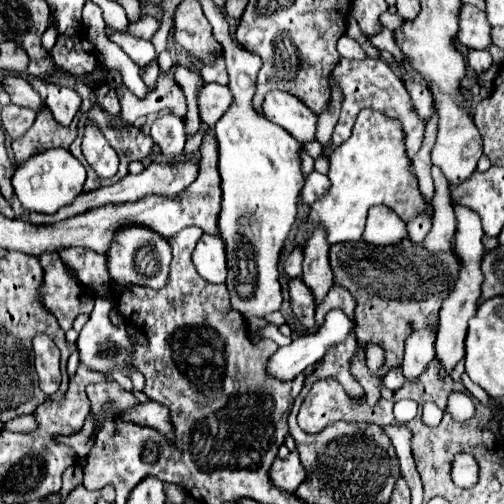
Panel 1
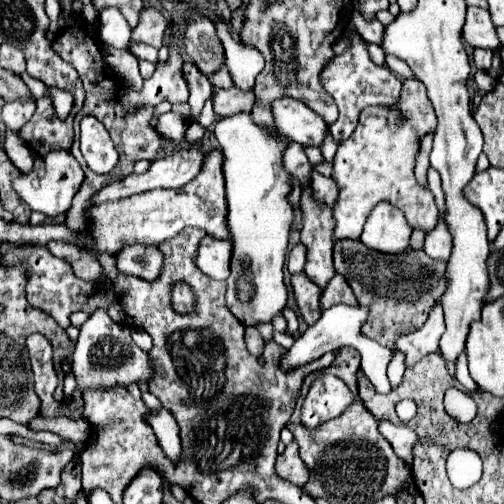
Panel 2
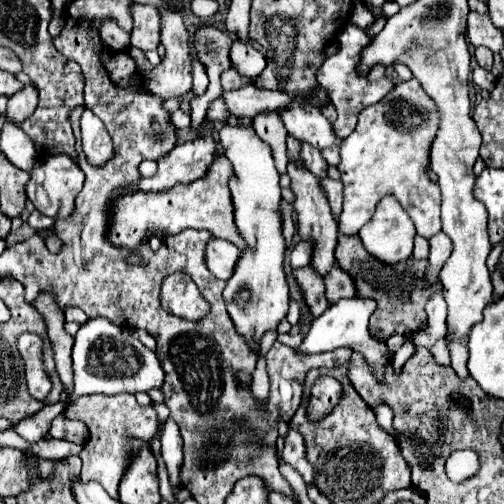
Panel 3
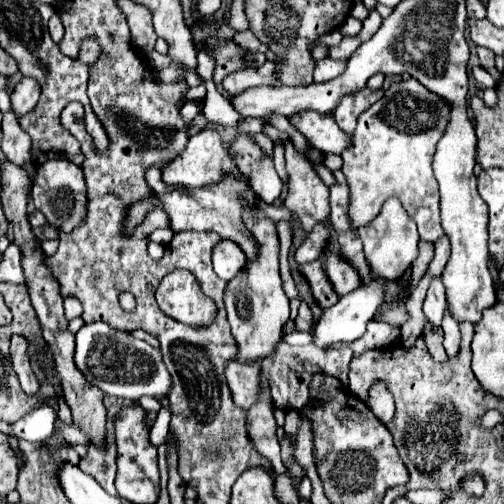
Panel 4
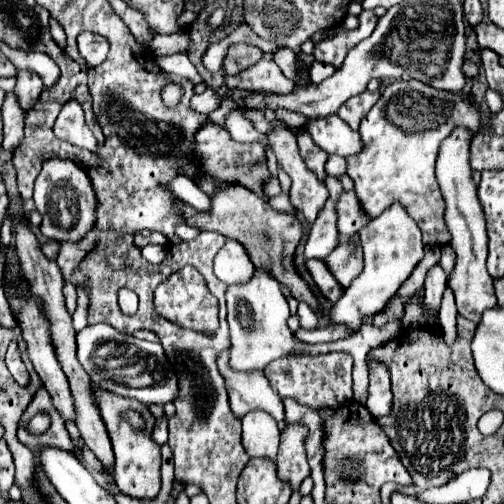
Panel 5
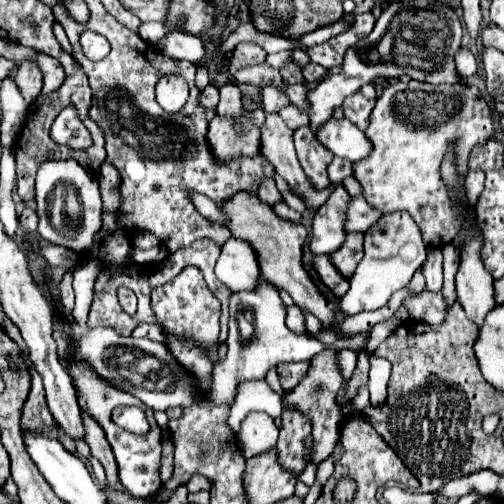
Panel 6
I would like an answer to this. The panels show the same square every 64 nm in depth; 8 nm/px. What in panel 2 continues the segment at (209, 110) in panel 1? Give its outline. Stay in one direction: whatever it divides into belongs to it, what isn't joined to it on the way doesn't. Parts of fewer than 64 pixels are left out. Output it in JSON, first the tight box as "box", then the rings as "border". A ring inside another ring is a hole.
{"box":[212,88,254,118],"border":[[[214,88],[214,94],[212,94],[212,108],[214,108],[214,114],[218,118],[222,116],[232,116],[236,112],[240,112],[240,108],[248,108],[248,112],[252,110],[254,106],[254,96],[252,92],[236,92],[234,88]]]}

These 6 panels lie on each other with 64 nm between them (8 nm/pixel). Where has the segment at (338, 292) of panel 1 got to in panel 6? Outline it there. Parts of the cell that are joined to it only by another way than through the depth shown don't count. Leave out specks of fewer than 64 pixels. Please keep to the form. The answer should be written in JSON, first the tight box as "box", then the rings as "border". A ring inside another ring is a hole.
{"box":[330,232,362,278],"border":[[[360,232],[348,234],[344,244],[330,254],[330,260],[344,278],[350,278],[362,260],[362,234]]]}

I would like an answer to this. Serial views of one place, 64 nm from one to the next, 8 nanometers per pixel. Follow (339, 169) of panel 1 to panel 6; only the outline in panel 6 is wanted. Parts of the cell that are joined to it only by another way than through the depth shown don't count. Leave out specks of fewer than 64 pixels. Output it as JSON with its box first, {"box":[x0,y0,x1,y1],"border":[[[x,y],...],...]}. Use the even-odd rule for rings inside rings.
{"box":[352,80,494,248],"border":[[[418,80],[408,82],[394,82],[382,90],[382,94],[376,100],[376,106],[370,114],[370,124],[364,130],[366,138],[372,142],[372,152],[352,164],[352,174],[362,186],[362,196],[366,198],[372,208],[380,212],[394,212],[394,210],[406,210],[416,224],[422,230],[422,238],[426,246],[442,248],[454,240],[458,234],[458,226],[462,224],[462,214],[452,206],[446,186],[440,178],[440,162],[444,152],[448,150],[448,144],[456,142],[456,158],[458,158],[458,170],[466,172],[466,162],[472,146],[484,144],[484,140],[490,140],[494,134],[494,120],[492,110],[482,98],[480,90],[476,86],[468,84],[428,84]]]}

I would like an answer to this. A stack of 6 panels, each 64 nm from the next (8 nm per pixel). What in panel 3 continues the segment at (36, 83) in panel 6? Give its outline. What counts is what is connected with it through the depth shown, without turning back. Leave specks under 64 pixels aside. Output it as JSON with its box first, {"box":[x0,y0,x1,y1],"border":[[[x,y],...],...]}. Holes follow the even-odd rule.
{"box":[6,86,38,124],"border":[[[24,86],[24,92],[18,92],[18,96],[12,96],[6,106],[6,120],[12,124],[20,124],[26,118],[30,118],[38,104],[38,92],[32,86]]]}

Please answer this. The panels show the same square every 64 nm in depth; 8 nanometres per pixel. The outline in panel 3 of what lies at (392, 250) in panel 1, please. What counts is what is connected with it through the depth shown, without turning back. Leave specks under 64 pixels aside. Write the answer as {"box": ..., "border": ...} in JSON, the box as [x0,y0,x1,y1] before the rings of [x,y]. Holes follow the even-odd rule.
{"box":[334,236,442,342],"border":[[[338,236],[338,246],[336,246],[334,256],[336,256],[336,264],[352,276],[352,280],[356,284],[356,296],[376,300],[376,310],[370,316],[370,324],[368,324],[368,332],[376,340],[386,342],[394,334],[418,330],[426,324],[424,306],[434,292],[442,290],[440,280],[436,280],[434,284],[424,282],[428,260],[408,258],[398,264],[382,264],[378,258],[370,256],[364,250],[358,236]]]}

